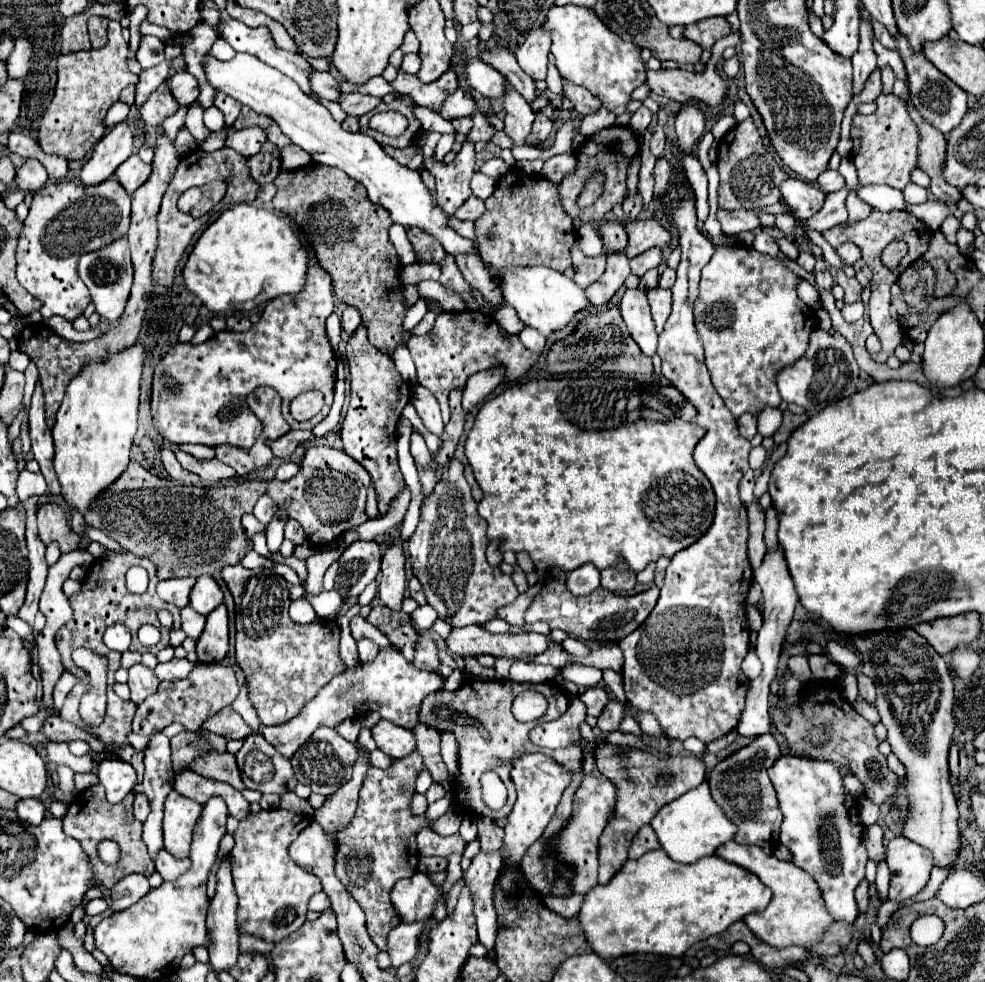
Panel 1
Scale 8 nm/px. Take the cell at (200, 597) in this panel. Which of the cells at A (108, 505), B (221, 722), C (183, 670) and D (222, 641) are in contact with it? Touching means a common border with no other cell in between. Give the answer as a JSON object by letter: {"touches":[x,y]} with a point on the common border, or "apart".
{"A":{"touches":[204,574]},"B":"apart","C":"apart","D":{"touches":[213,608]}}

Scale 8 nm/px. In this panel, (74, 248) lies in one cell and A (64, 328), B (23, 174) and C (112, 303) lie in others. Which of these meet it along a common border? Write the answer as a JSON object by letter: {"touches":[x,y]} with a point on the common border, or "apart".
{"A":{"touches":[60,316]},"B":{"touches":[40,188]},"C":{"touches":[91,252]}}

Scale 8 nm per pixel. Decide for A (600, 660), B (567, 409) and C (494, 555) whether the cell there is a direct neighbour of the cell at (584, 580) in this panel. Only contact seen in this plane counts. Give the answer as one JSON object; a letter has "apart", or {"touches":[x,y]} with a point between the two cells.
{"A":"apart","B":{"touches":[585,564]},"C":"apart"}

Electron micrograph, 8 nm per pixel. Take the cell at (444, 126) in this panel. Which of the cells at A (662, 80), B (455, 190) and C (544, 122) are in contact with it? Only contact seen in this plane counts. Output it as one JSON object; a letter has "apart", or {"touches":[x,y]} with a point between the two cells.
{"A":"apart","B":{"touches":[435,131]},"C":"apart"}

